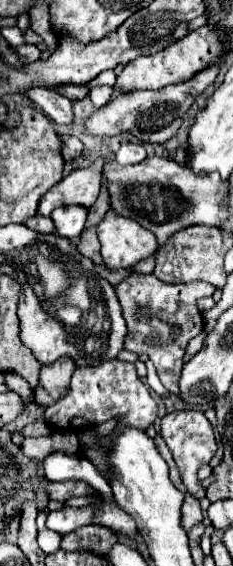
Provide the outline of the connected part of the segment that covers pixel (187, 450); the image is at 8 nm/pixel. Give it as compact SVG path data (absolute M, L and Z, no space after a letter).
M173 411L167 413L161 419L161 435L165 437L167 447L171 449L175 463L179 465L181 471L181 479L185 483L185 487L195 495L195 497L203 497L205 489L199 485L197 479L197 469L205 463L209 463L209 459L215 455L217 445L215 445L215 435L213 435L213 427L207 421L207 417L201 411Z

